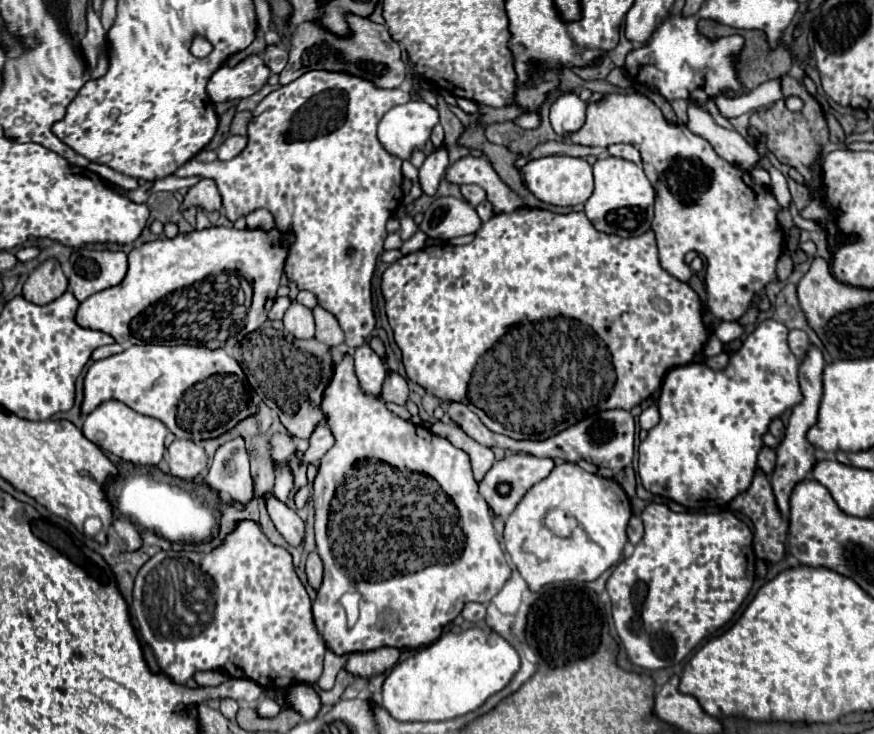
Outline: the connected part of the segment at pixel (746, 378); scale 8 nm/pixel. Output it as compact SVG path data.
M763 320L743 342L743 346L729 358L723 370L711 370L705 364L685 364L667 372L661 396L659 414L661 422L649 430L649 436L639 444L639 466L643 486L663 498L675 500L689 510L701 506L727 506L737 494L745 492L755 476L757 454L763 448L763 434L777 414L803 400L799 388L799 360L787 344L789 328L777 320Z

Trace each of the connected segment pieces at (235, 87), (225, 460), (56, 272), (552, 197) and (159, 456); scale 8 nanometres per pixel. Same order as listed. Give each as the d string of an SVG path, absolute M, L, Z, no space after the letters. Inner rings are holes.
M249 56L235 68L229 68L229 66L219 68L207 84L207 94L213 102L247 98L247 96L259 92L269 76L271 76L271 72L263 64L263 58Z
M241 436L225 442L217 448L213 464L205 474L205 484L241 504L251 502L257 496L255 482L249 470L249 454Z
M55 258L37 266L23 284L23 298L33 304L49 304L67 290L67 276Z
M545 156L545 158L529 160L523 166L523 176L529 192L545 204L577 206L577 204L585 204L593 194L593 172L585 158Z
M117 400L103 402L99 408L95 408L83 424L83 436L97 444L99 448L119 456L125 462L141 464L141 466L157 466L163 460L165 454L165 436L167 428L157 418L149 418L143 414L137 414L129 406Z

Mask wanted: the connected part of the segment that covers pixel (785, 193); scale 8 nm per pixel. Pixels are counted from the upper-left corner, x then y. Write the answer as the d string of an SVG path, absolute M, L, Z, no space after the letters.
M757 142L757 150L759 150L759 154L763 156L761 162L759 162L759 166L765 168L765 170L771 174L771 184L769 184L769 188L771 188L773 196L777 198L777 202L779 202L781 208L789 208L789 204L791 204L791 194L789 194L789 188L787 188L787 180L785 180L785 176L783 176L777 168L771 166L771 162L769 162L767 156L765 156L765 146L763 146L761 142Z

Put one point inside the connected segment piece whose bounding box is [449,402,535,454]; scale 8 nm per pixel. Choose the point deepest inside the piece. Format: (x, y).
(460, 413)

